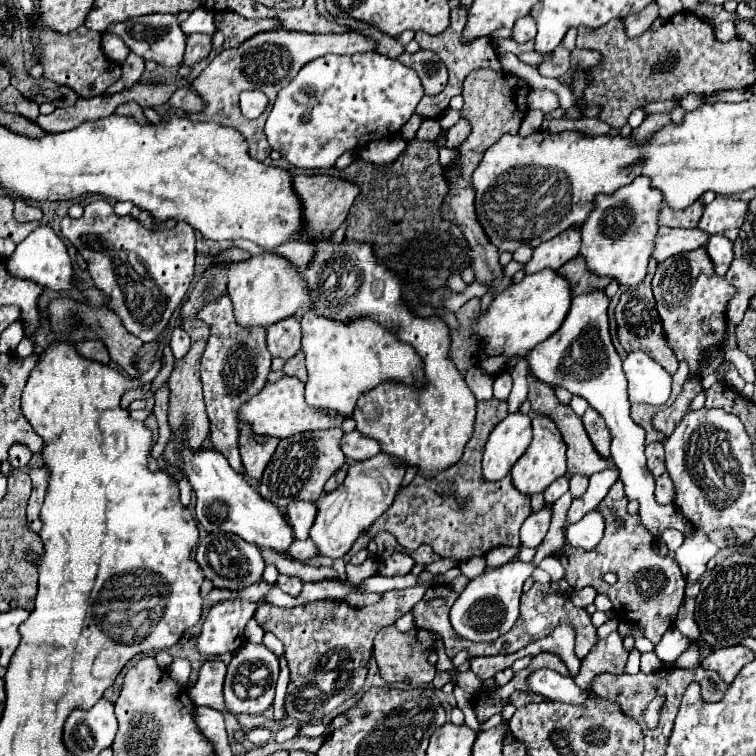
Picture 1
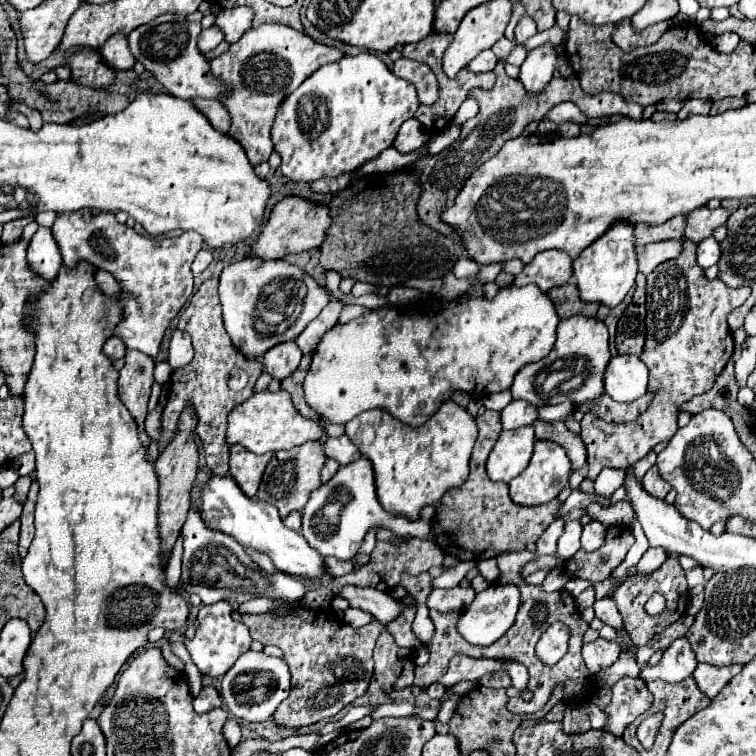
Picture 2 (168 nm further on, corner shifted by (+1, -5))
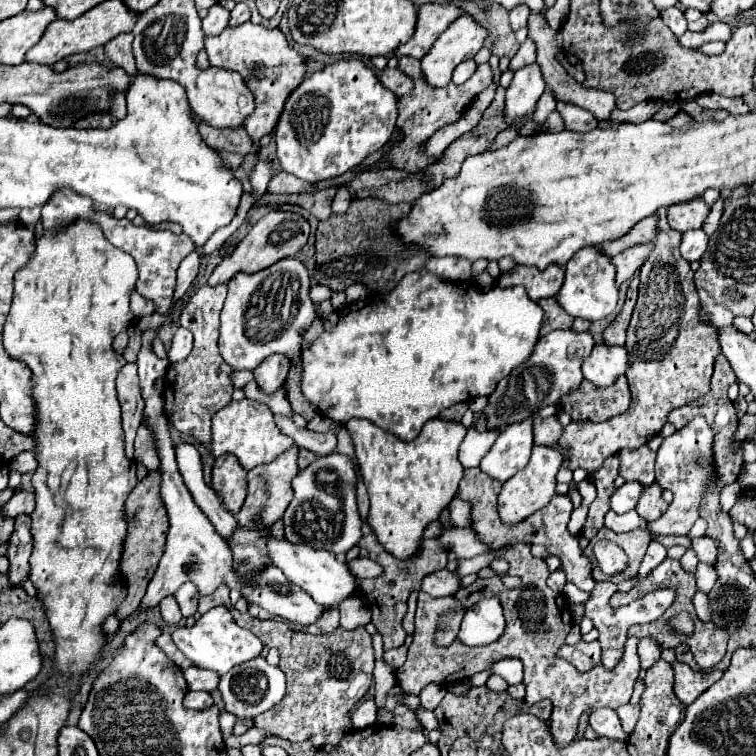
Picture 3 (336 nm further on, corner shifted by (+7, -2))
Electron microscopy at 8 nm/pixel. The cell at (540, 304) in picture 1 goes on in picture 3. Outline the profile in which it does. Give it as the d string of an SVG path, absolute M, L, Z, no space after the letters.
M422 270L422 272L416 272L416 274L406 274L402 278L402 282L392 292L388 292L386 296L376 294L376 296L372 296L368 300L352 302L350 306L340 308L330 318L316 316L316 320L306 330L304 340L302 340L302 364L304 364L302 394L324 416L336 420L338 424L344 424L350 418L366 418L366 420L372 420L376 426L386 428L388 432L396 434L400 440L410 442L412 438L418 436L418 432L422 430L422 426L430 418L436 418L440 414L440 410L444 410L444 408L448 408L448 406L452 406L456 402L470 402L476 396L488 396L488 394L492 394L492 390L496 390L496 386L498 386L498 382L502 378L506 378L514 368L518 368L520 364L524 364L530 358L530 354L532 354L532 350L534 350L534 346L538 342L540 326L542 326L542 316L544 316L544 310L540 310L540 306L528 298L524 286L514 286L514 288L494 286L490 290L480 290L480 288L472 286L470 282L440 280L438 276L430 274L428 270Z

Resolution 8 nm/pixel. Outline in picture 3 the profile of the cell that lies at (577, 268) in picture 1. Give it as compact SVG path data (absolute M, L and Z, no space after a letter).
M542 298L538 304L544 308L544 322L542 322L540 336L544 336L556 328L572 326L574 318L570 314L564 314L564 310L560 310L560 304L556 302L556 298Z

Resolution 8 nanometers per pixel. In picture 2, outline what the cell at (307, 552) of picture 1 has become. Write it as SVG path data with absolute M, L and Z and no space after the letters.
M328 557L328 559L326 559L326 567L328 567L330 575L334 575L334 577L352 573L352 571L354 571L354 565L356 565L356 561L338 561L338 559L334 559L334 557Z

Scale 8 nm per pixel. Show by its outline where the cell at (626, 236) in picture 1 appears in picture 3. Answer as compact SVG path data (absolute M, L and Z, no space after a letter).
M588 246L588 250L580 250L580 254L572 256L572 260L566 264L566 280L558 292L558 302L570 316L586 320L606 318L616 308L616 266L612 266L612 258L606 256L600 246Z

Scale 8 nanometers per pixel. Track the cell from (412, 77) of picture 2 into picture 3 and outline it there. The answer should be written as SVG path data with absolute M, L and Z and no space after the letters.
M384 68L380 74L382 84L392 90L396 96L404 96L404 94L412 94L412 78L408 78L404 72L400 72L398 68Z

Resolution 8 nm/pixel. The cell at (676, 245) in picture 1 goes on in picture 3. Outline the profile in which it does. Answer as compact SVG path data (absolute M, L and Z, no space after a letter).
M652 242L632 246L624 252L620 252L618 256L614 256L612 262L616 264L616 270L618 270L616 272L616 284L622 284L628 278L632 278L636 274L636 270L640 270L640 266L644 264L644 258L648 258L650 252L652 252Z

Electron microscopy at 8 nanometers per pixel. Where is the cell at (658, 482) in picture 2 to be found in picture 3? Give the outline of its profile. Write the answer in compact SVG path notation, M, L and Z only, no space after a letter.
M652 482L650 486L644 486L644 490L640 494L640 500L638 500L638 506L636 506L636 512L644 520L652 522L668 510L668 502L664 502L662 492L664 490L662 490L662 486L658 486L658 482Z

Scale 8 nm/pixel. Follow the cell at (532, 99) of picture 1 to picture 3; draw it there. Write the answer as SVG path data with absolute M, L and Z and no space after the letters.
M558 102L556 104L556 112L564 118L564 128L566 130L588 132L588 130L596 128L596 124L598 124L598 120L594 118L594 114L590 114L588 110L580 108L580 106L572 106L572 104Z

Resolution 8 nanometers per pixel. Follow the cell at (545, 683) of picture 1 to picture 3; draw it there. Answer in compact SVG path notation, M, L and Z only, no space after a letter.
M608 708L594 710L590 714L590 726L598 736L606 736L606 738L612 738L612 740L622 740L622 742L626 740L626 734L622 732L616 710L608 710Z

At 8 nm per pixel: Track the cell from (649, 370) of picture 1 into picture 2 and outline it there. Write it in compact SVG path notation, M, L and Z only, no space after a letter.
M616 355L604 371L604 391L614 401L634 401L646 393L648 369L634 355Z

